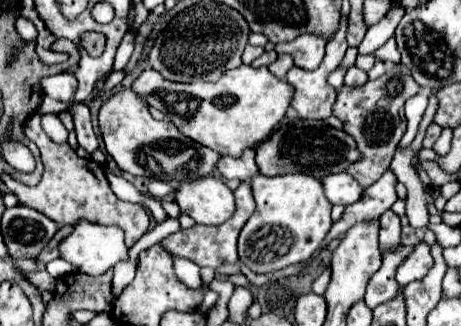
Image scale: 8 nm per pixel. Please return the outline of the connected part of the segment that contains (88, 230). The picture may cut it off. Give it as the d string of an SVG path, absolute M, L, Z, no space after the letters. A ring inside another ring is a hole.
M76 221L72 225L72 233L64 237L58 245L60 257L78 267L78 271L88 273L88 275L102 275L106 269L114 267L118 261L128 257L128 247L124 245L124 233L118 227L108 227L108 225L98 225L90 221Z

